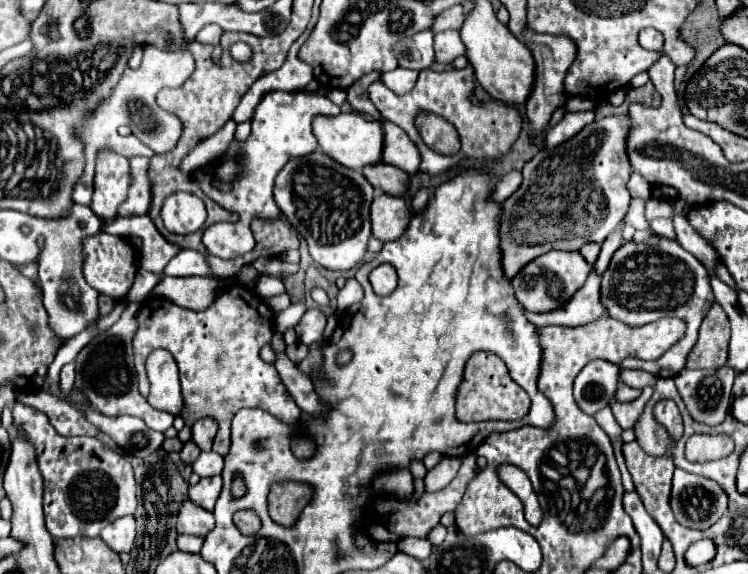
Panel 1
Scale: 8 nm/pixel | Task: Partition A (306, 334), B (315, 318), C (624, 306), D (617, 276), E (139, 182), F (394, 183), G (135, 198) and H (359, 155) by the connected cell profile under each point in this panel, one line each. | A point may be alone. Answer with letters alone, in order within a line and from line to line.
A B
C D
E G
F
H

